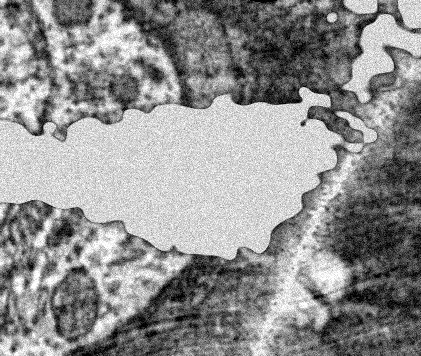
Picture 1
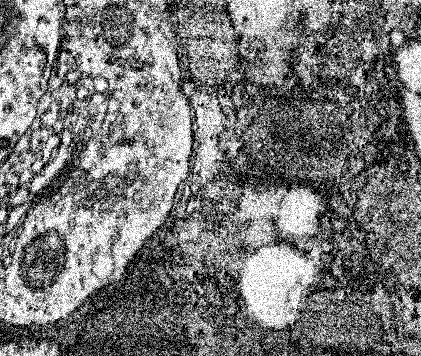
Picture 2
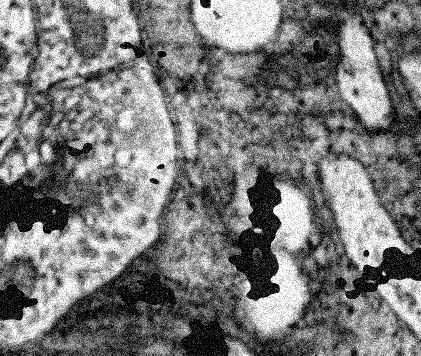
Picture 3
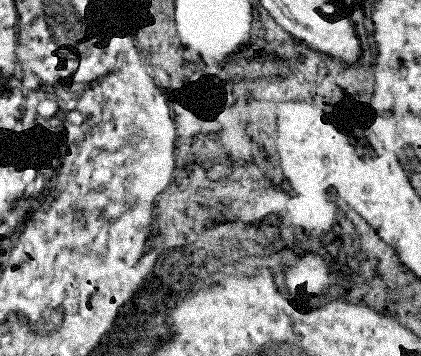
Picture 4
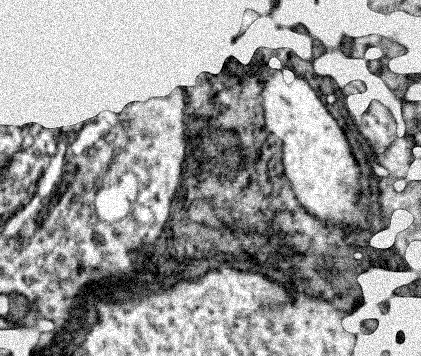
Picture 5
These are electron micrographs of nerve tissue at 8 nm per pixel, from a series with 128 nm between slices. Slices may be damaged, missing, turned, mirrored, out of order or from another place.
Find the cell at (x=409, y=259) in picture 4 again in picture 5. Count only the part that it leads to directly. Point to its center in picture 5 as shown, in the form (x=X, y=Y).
(x=308, y=141)

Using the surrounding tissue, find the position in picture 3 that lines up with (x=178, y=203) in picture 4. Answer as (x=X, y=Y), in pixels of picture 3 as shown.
(x=188, y=210)

